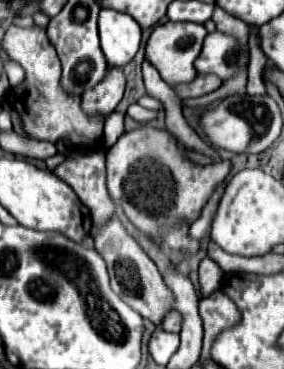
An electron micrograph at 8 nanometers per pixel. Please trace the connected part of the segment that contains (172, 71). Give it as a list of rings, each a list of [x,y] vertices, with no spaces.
[[[166,21],[162,25],[156,25],[148,43],[146,43],[146,61],[152,63],[158,69],[160,77],[170,87],[190,83],[196,77],[194,59],[200,55],[204,37],[206,37],[206,29],[200,23],[172,23],[172,21]]]

